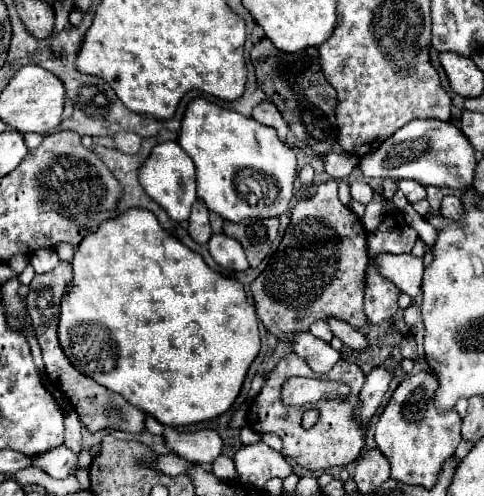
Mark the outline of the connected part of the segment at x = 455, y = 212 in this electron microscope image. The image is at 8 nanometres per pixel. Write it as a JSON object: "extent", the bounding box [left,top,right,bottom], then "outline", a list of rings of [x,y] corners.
{"extent":[441,196,461,220],"outline":[[[445,196],[441,202],[441,214],[445,218],[457,220],[461,216],[461,200],[457,196]]]}

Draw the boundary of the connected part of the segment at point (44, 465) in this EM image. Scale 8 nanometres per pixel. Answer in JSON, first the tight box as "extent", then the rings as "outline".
{"extent":[33,446,67,478],"outline":[[[57,446],[45,454],[39,454],[37,458],[33,458],[33,466],[39,466],[53,478],[61,478],[67,470],[67,448]]]}

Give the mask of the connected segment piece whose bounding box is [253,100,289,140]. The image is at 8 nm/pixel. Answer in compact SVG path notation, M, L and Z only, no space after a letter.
M265 100L265 102L257 104L257 106L253 108L253 118L255 118L257 122L265 124L265 126L271 126L271 128L275 128L275 130L277 130L277 136L279 136L281 140L285 140L285 136L287 136L289 128L287 128L285 120L281 118L279 110L273 106L273 102Z

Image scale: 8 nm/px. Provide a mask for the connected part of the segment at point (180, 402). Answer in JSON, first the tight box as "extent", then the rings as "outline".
{"extent":[57,208,261,428],"outline":[[[133,208],[125,210],[121,216],[115,216],[115,218],[109,218],[105,222],[101,222],[95,232],[87,234],[83,238],[83,242],[77,246],[75,256],[71,260],[71,266],[73,266],[73,280],[67,286],[67,292],[61,300],[57,336],[59,336],[59,342],[61,342],[61,350],[65,352],[69,362],[81,374],[93,378],[95,382],[109,388],[111,392],[121,394],[125,400],[129,400],[129,404],[141,408],[143,412],[151,414],[157,422],[161,422],[163,426],[171,426],[171,428],[205,422],[205,420],[211,420],[211,418],[217,418],[217,416],[225,414],[231,408],[231,404],[239,396],[239,390],[243,386],[243,378],[247,374],[247,368],[251,366],[251,362],[259,354],[259,346],[261,346],[255,308],[249,304],[245,288],[239,280],[213,272],[197,252],[189,250],[175,236],[167,234],[161,228],[161,224],[159,224],[159,220],[153,212],[133,210]]]}

